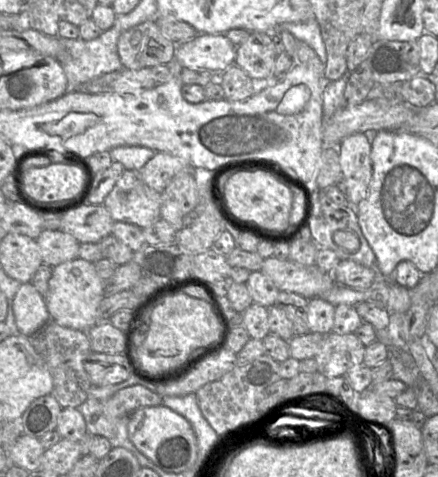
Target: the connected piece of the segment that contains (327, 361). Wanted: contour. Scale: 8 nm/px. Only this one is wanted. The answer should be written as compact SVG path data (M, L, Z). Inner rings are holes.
M330 332L325 335L323 345L314 357L318 372L326 378L344 376L349 370L363 364L365 345L354 333L336 333Z

